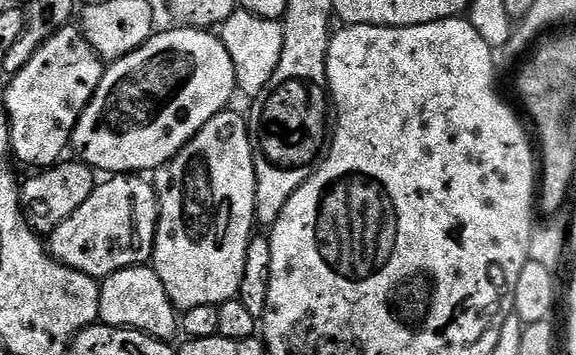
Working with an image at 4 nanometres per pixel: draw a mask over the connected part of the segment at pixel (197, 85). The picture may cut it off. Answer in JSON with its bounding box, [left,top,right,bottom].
[72,25,237,176]

